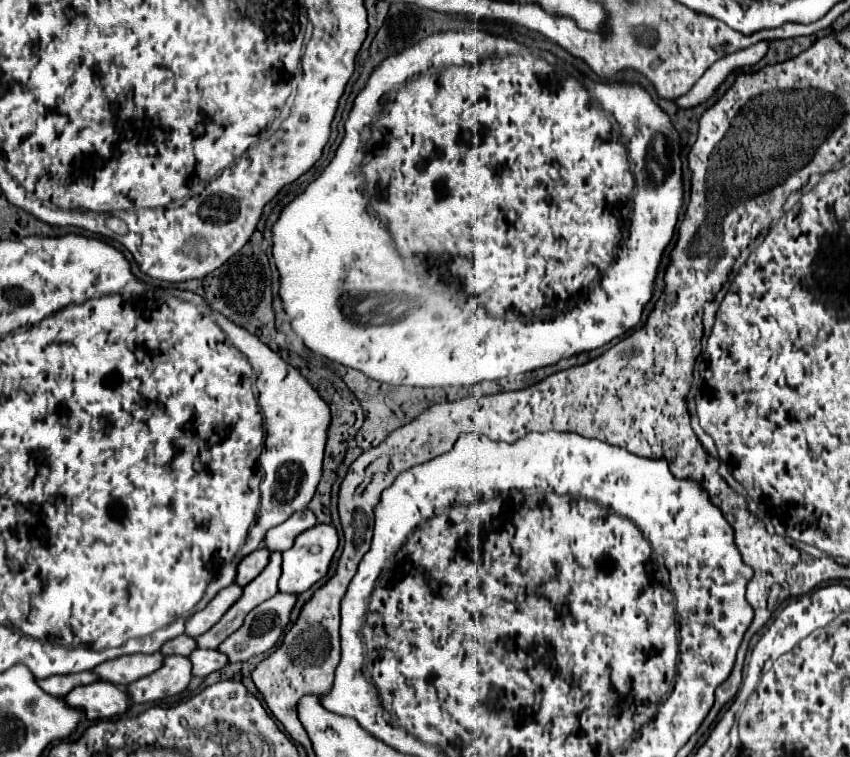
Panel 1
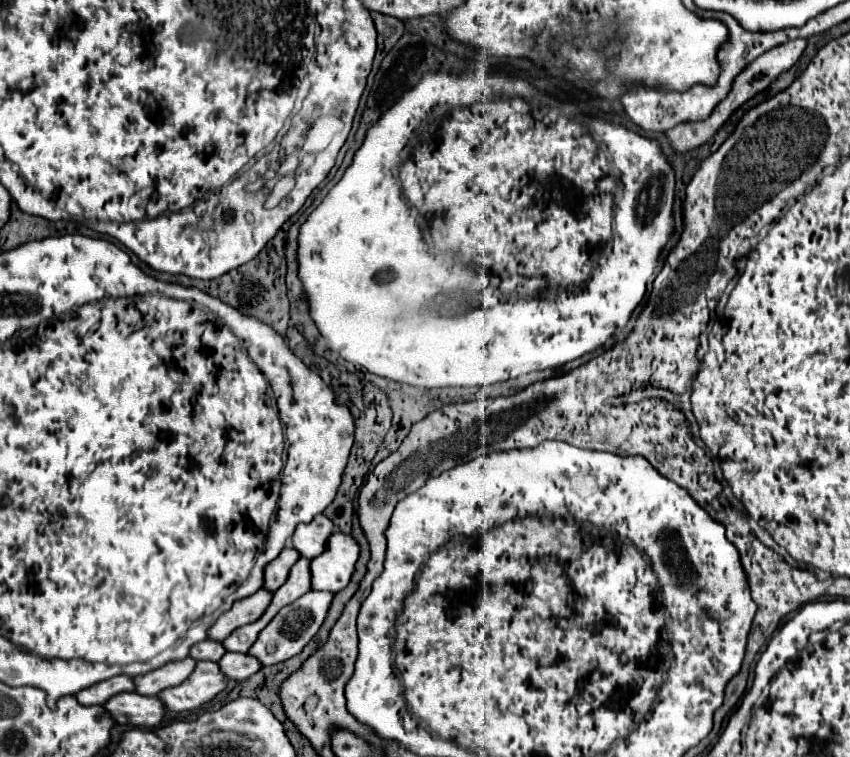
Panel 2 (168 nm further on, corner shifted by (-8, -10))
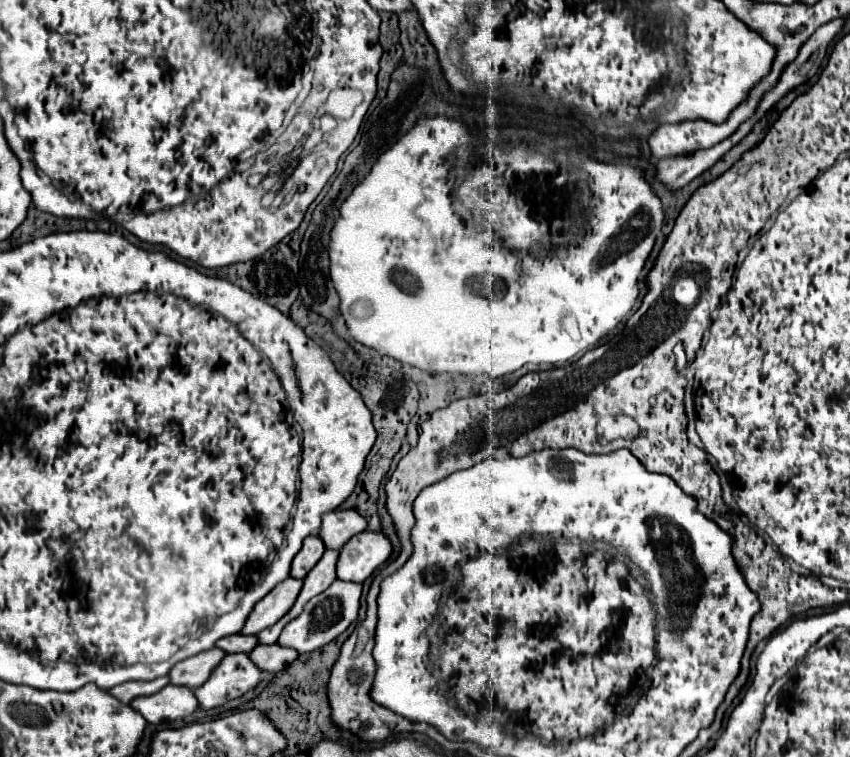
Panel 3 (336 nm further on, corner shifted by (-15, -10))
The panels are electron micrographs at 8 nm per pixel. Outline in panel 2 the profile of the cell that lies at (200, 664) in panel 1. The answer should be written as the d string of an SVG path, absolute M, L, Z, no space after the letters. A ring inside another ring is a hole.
M226 653L218 663L224 675L234 681L244 681L262 669L262 663L248 653Z

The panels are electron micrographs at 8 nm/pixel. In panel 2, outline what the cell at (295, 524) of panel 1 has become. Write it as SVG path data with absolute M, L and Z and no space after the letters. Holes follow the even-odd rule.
M314 517L314 521L298 525L296 533L292 537L294 549L300 549L302 557L318 557L320 553L324 553L328 537L334 533L334 523L326 517Z

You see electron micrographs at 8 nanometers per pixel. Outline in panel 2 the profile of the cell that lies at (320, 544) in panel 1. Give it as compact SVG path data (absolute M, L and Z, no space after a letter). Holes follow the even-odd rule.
M336 531L328 539L326 551L312 559L312 589L338 593L344 589L354 573L360 557L360 545L352 535Z

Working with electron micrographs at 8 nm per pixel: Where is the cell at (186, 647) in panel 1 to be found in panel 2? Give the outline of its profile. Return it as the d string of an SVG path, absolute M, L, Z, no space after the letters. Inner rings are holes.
M206 639L202 643L196 643L192 649L190 649L190 657L194 657L196 661L200 659L208 659L208 661L220 661L222 655L226 653L222 641L212 641L212 639Z

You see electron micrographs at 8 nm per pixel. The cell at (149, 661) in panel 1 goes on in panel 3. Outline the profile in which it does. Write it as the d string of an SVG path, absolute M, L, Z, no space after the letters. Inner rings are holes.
M209 649L203 651L195 657L183 659L181 663L177 663L171 673L169 673L169 683L171 685L189 685L189 689L195 689L199 685L203 685L209 679L209 673L217 667L217 663L223 659L223 651L221 649Z

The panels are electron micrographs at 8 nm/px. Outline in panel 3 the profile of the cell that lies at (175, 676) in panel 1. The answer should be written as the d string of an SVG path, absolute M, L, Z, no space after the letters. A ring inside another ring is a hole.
M247 653L225 655L223 661L213 669L205 685L193 689L199 707L213 709L225 701L237 699L253 689L261 681L261 671L253 665Z

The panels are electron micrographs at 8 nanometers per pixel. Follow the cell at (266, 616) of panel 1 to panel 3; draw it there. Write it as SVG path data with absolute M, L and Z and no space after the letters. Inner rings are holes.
M335 581L331 583L321 595L315 595L303 609L303 613L289 621L279 639L277 645L295 649L297 653L311 653L323 645L327 645L329 641L333 641L337 635L341 635L351 621L357 619L357 611L359 611L359 597L361 597L361 583L347 583L347 581Z

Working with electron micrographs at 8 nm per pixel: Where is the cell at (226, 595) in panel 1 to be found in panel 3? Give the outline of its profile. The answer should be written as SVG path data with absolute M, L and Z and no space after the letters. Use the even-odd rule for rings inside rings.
M287 579L281 581L271 593L267 593L267 597L263 597L255 609L249 613L245 627L239 631L243 635L255 635L265 627L271 627L273 623L277 623L295 603L295 597L301 589L301 579Z

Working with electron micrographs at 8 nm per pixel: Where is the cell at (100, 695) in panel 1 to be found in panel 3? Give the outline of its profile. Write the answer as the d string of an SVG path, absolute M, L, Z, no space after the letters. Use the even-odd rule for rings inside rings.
M167 685L159 693L137 697L129 705L139 711L147 723L163 723L191 715L197 709L197 699L187 687Z

